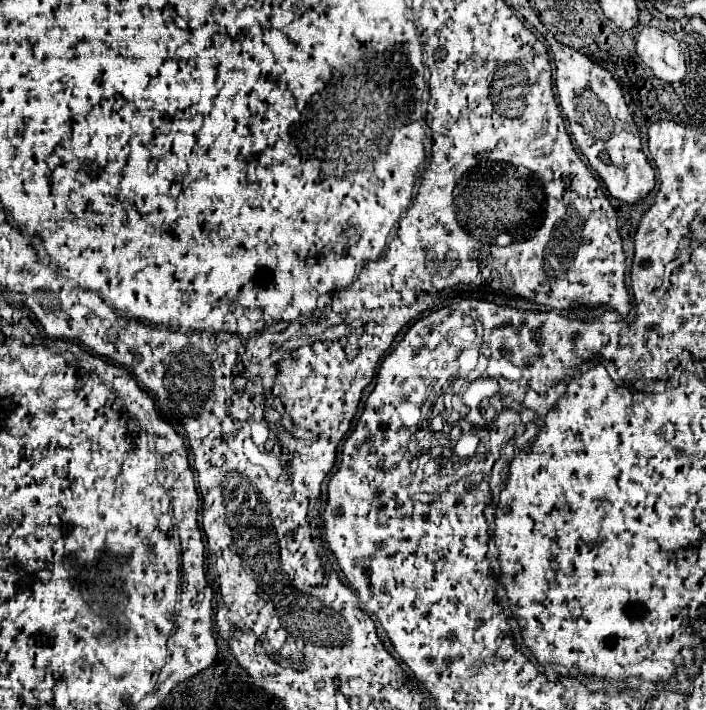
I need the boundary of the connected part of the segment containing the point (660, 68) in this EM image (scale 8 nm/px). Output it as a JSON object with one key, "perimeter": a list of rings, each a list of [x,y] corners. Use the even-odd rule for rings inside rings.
{"perimeter":[[[644,27],[636,37],[636,53],[654,75],[666,83],[684,79],[684,57],[678,41],[656,27]]]}

